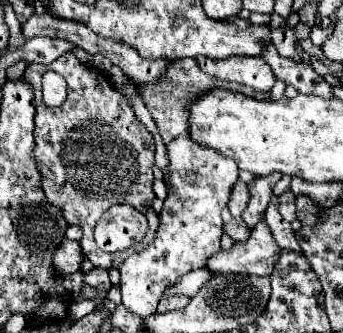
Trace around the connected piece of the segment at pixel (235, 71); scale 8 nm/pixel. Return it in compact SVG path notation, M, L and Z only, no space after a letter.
M198 57L198 65L204 73L212 77L220 77L222 81L232 81L240 85L248 85L254 91L270 91L276 83L276 77L262 61L262 57L230 57L222 61L214 61L208 57Z

